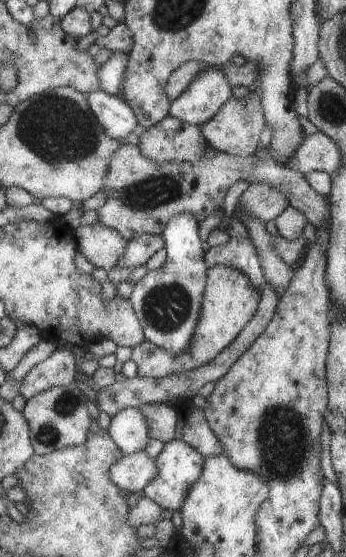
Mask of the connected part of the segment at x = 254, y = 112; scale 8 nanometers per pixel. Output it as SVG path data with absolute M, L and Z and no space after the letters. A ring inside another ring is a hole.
M250 89L244 98L231 96L231 99L219 109L219 112L200 128L208 145L213 146L218 152L250 157L257 149L260 133L265 127L266 117L261 104L261 97L258 92Z

